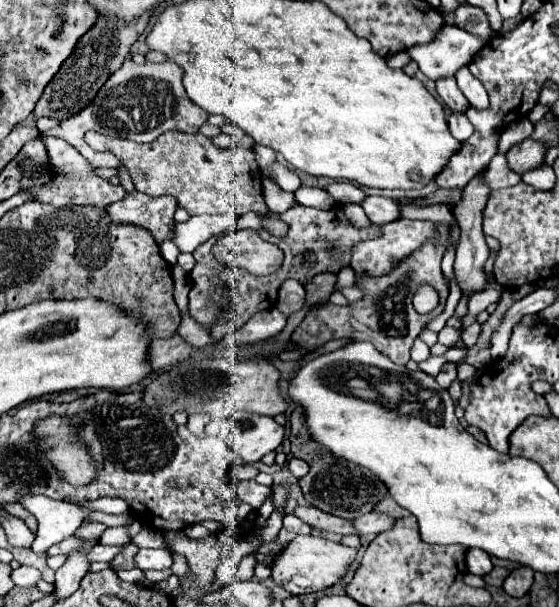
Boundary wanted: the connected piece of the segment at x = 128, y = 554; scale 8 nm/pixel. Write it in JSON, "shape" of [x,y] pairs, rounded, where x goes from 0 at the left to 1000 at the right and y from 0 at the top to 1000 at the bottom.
{"shape":[[[233,893],[229,900],[222,900],[222,906],[200,923],[204,939],[236,939],[236,936],[243,936],[243,926],[240,926],[243,909],[247,909],[247,900],[243,896]]]}

